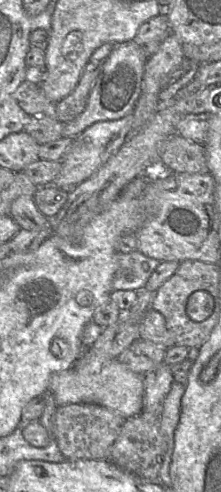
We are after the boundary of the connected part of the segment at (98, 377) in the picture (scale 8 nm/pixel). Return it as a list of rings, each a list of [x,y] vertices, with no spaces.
[[[92,353],[81,354],[72,367],[54,373],[49,381],[58,406],[75,403],[94,403],[107,407],[126,419],[139,415],[143,409],[144,376],[130,370],[117,359],[99,361]]]

